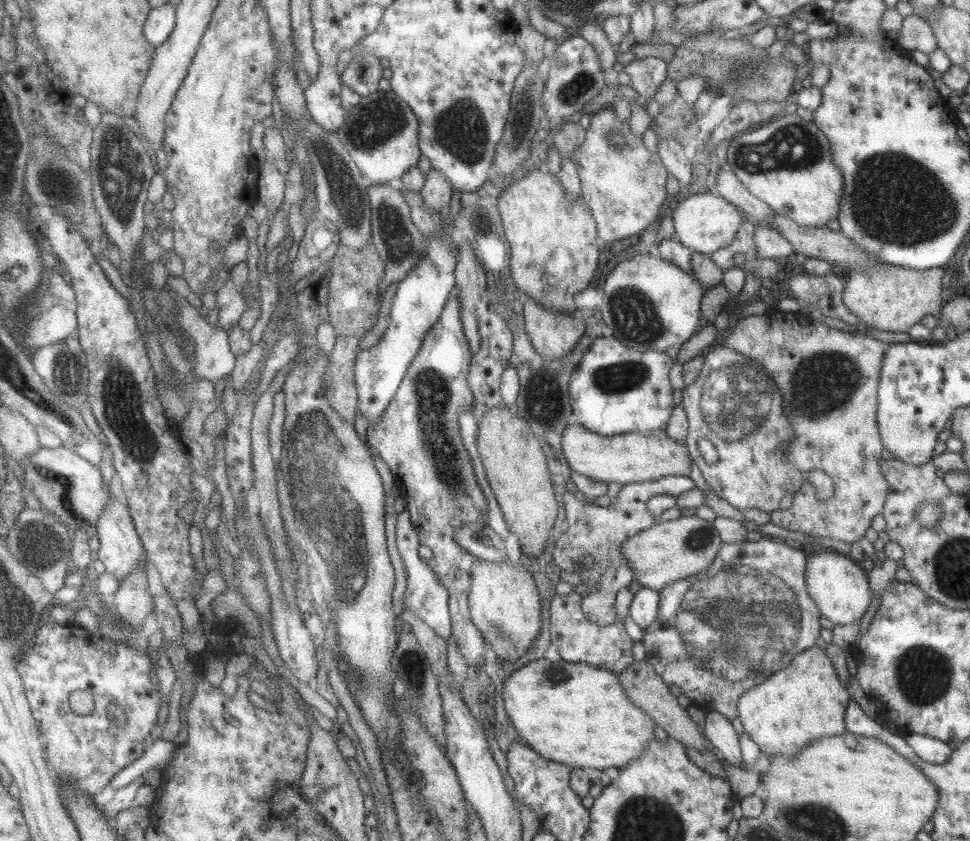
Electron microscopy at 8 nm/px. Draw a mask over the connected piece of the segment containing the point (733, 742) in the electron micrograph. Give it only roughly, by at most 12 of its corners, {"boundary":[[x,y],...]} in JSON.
{"boundary":[[706,711],[704,732],[721,759],[742,762],[730,719]]}

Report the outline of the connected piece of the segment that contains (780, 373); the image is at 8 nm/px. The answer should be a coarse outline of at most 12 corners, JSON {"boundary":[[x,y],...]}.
{"boundary":[[766,310],[724,346],[763,368],[820,470],[769,524],[852,543],[887,485],[876,423],[888,345]]}

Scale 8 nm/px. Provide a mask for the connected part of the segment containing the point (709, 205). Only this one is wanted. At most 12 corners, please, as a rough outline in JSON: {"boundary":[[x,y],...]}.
{"boundary":[[715,193],[672,210],[674,238],[709,257],[731,244],[743,212]]}

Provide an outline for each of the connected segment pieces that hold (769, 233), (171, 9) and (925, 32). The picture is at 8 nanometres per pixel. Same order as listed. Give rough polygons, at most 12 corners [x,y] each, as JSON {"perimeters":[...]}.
{"perimeters":[[[755,223],[759,259],[794,258],[791,244],[768,224]],[[169,2],[151,9],[146,38],[156,48],[177,26],[177,7]],[[917,15],[904,16],[899,47],[925,55],[936,48],[929,25]]]}

